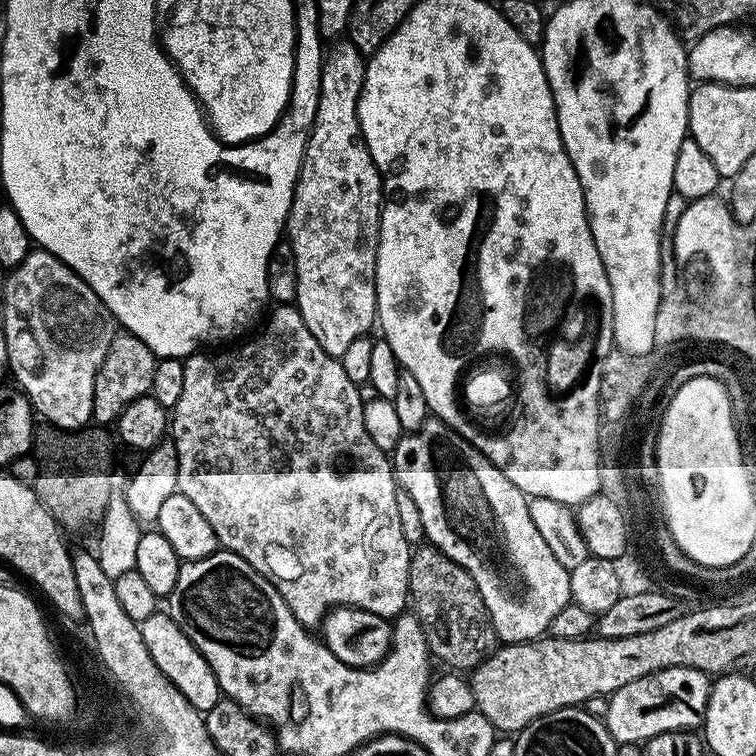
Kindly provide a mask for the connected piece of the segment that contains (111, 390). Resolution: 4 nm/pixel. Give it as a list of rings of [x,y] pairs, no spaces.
[[[120,330],[113,335],[110,346],[106,350],[106,358],[94,382],[92,420],[97,425],[111,425],[120,415],[120,411],[130,402],[151,393],[157,359],[156,353],[150,350],[150,346],[146,346],[146,342],[142,342],[142,338],[138,338],[133,332]]]

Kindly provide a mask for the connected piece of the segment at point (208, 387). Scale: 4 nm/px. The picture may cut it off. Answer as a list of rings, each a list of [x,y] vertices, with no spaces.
[[[295,303],[282,304],[273,309],[272,313],[267,313],[269,316],[264,329],[253,340],[245,339],[240,342],[245,344],[225,347],[228,348],[225,352],[197,350],[184,360],[182,394],[170,412],[170,439],[178,450],[178,490],[190,498],[190,502],[198,506],[202,518],[210,522],[217,545],[238,554],[238,558],[250,562],[258,574],[267,578],[278,594],[282,594],[286,606],[290,606],[290,614],[294,614],[294,618],[298,618],[305,628],[315,629],[315,624],[317,627],[327,612],[339,607],[370,610],[370,614],[378,614],[382,619],[391,621],[410,604],[408,579],[413,554],[413,549],[406,542],[406,534],[402,534],[402,522],[398,522],[398,485],[392,461],[368,433],[364,404],[360,401],[361,389],[346,376],[342,360],[326,354],[326,350],[318,346],[318,338],[310,334],[310,326],[306,326]]]

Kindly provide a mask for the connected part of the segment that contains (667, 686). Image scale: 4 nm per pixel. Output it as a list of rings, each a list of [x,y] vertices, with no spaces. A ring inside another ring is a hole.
[[[667,668],[646,674],[646,678],[638,678],[638,682],[630,682],[607,697],[608,732],[617,745],[622,745],[640,744],[667,732],[699,729],[704,722],[711,689],[709,673],[697,668]]]

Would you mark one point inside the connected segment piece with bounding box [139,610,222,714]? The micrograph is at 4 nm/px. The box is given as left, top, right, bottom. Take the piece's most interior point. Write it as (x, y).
(174, 654)

